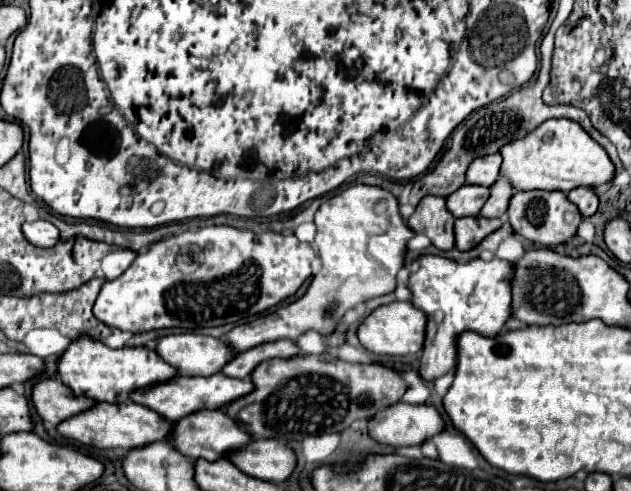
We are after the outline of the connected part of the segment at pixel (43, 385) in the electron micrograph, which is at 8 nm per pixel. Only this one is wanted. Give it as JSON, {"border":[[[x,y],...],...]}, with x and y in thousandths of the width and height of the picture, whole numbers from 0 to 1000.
{"border":[[[59,772],[49,792],[49,821],[59,833],[59,845],[81,866],[90,866],[94,853],[109,853],[135,833],[141,833],[151,817],[141,809],[122,809],[106,796],[94,772]]]}

